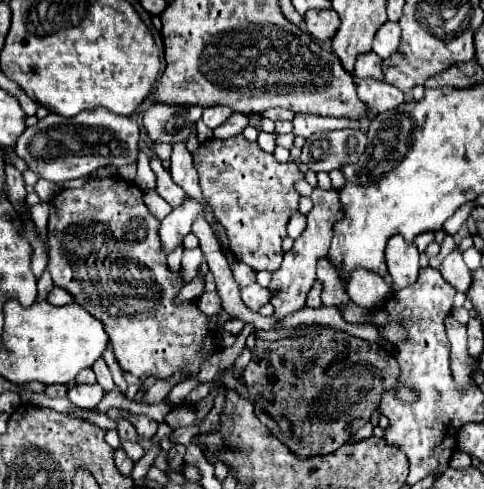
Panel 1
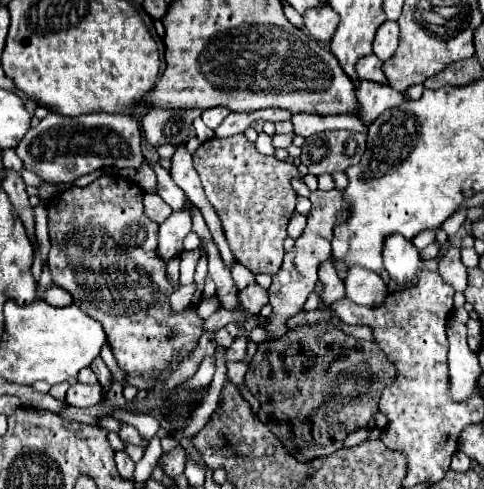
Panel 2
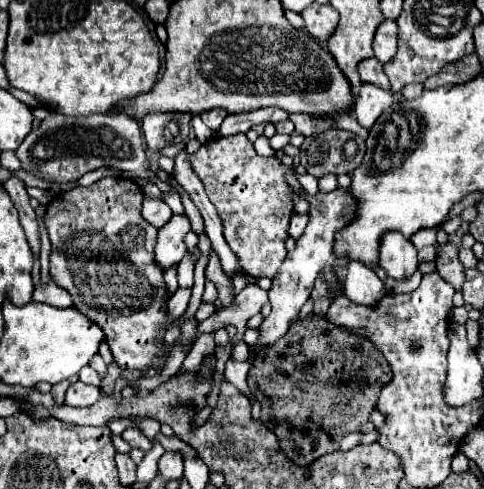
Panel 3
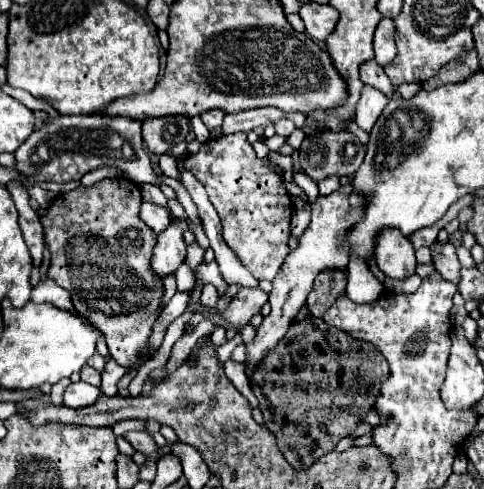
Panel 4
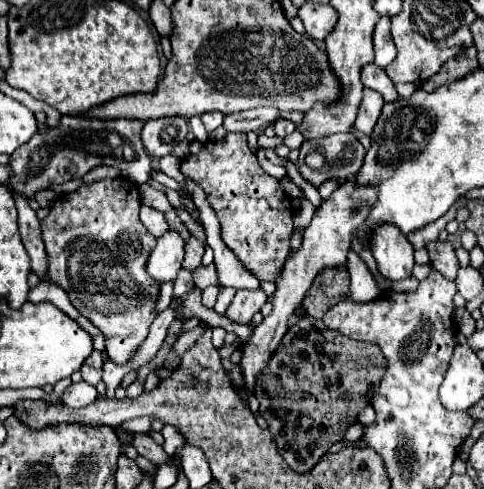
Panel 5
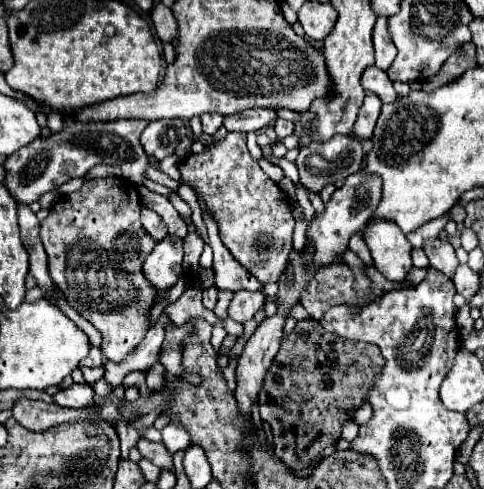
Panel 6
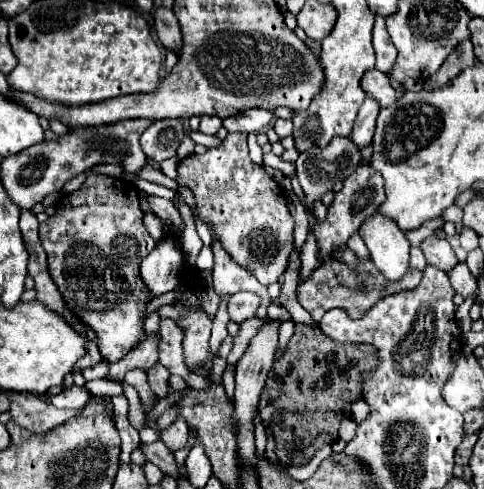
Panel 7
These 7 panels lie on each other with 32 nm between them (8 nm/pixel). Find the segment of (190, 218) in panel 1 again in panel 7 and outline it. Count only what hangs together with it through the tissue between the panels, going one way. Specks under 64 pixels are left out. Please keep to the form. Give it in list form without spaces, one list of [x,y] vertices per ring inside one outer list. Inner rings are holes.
[[[168,238],[156,244],[156,248],[140,262],[140,280],[144,282],[150,300],[178,288],[178,276],[182,270],[180,238]]]

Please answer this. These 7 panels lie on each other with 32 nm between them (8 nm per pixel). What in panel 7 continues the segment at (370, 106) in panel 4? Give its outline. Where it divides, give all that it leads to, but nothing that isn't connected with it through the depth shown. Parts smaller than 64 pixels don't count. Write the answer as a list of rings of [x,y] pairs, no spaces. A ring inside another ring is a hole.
[[[368,98],[364,100],[364,104],[362,104],[362,108],[358,112],[358,118],[354,122],[354,130],[350,134],[350,140],[358,146],[358,150],[366,148],[372,142],[372,134],[374,134],[378,110],[380,108],[376,108],[376,102],[372,102]]]

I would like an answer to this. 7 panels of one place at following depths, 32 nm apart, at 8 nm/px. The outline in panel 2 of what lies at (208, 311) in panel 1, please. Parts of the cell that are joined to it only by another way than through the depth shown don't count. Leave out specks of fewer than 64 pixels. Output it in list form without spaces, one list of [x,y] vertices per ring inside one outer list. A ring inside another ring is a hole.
[[[216,295],[211,297],[202,296],[197,308],[198,315],[203,318],[209,318],[216,310],[220,308],[220,303]]]

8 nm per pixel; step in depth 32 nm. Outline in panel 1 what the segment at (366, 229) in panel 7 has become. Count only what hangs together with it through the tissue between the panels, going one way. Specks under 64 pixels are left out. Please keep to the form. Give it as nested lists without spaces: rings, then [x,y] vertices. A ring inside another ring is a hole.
[[[400,234],[392,236],[384,250],[386,266],[394,282],[394,290],[412,286],[420,272],[420,252],[414,244],[408,244]]]

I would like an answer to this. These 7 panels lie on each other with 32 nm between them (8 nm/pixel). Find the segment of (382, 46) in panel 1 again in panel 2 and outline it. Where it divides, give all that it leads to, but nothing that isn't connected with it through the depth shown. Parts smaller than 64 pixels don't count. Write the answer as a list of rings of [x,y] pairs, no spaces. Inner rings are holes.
[[[386,20],[378,32],[376,32],[376,38],[374,38],[374,54],[386,62],[388,58],[394,56],[398,48],[398,24],[392,24],[390,20]]]

